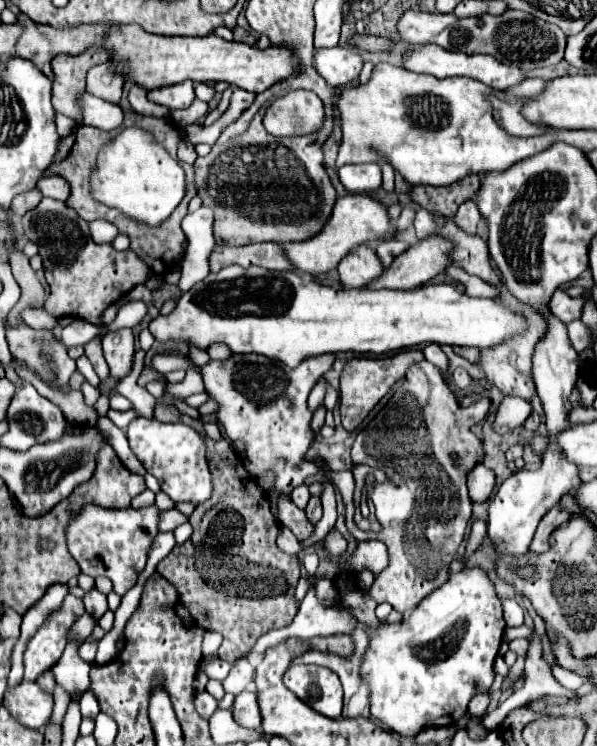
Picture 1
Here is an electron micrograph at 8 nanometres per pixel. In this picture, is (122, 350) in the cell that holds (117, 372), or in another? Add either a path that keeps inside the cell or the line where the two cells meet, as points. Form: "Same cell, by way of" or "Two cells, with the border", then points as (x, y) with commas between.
Same cell, by way of (117, 361)

